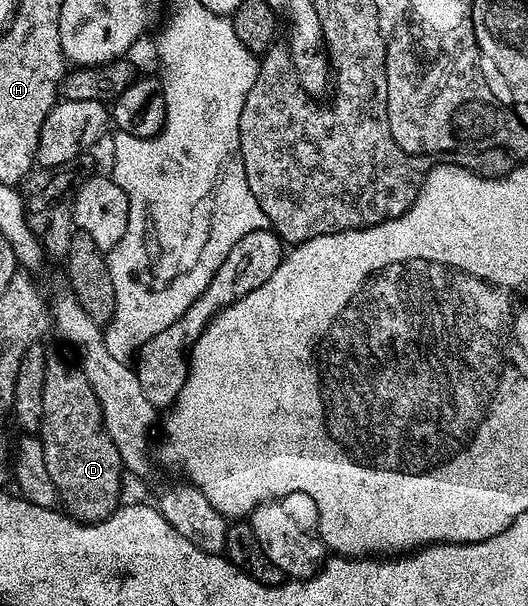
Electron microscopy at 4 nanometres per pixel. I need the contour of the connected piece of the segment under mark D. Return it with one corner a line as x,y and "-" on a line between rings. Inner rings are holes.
49,355
45,362
45,386
41,394
42,416
38,437
42,446
42,457
50,481
54,482
59,496
59,507
65,515
81,524
98,524
121,507
120,472
121,460
118,447
110,440
104,429
103,412
99,408
98,398
90,388
86,375
75,363
63,360
60,356

